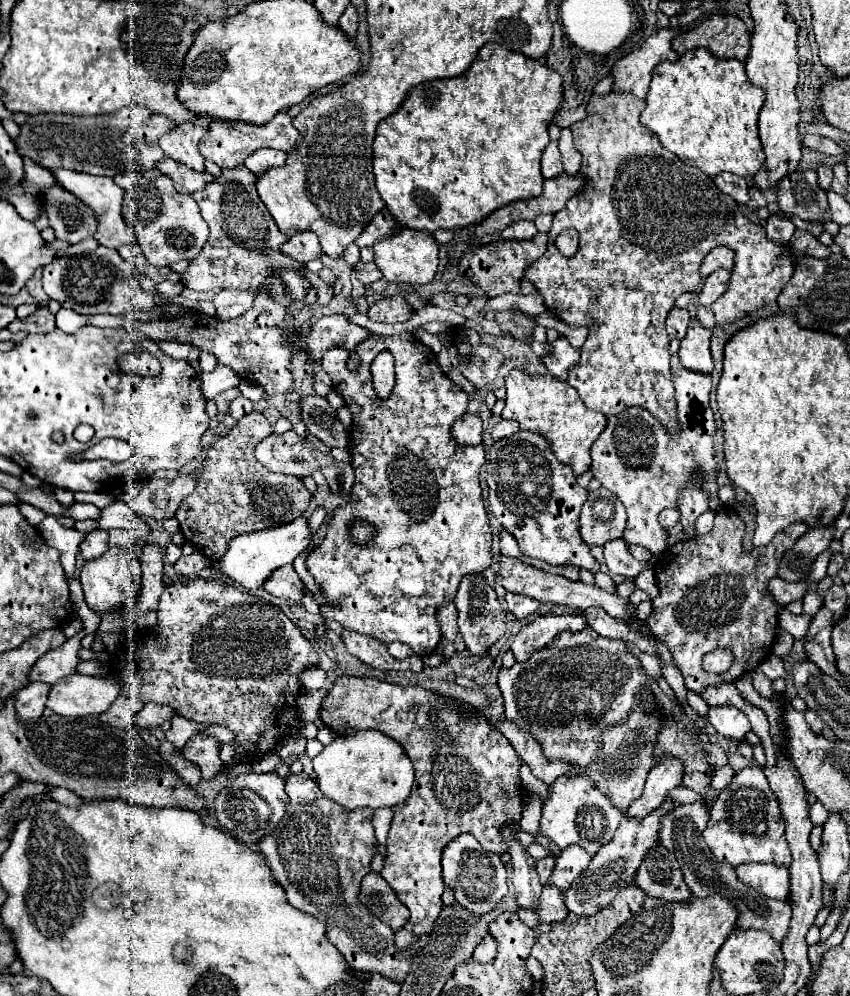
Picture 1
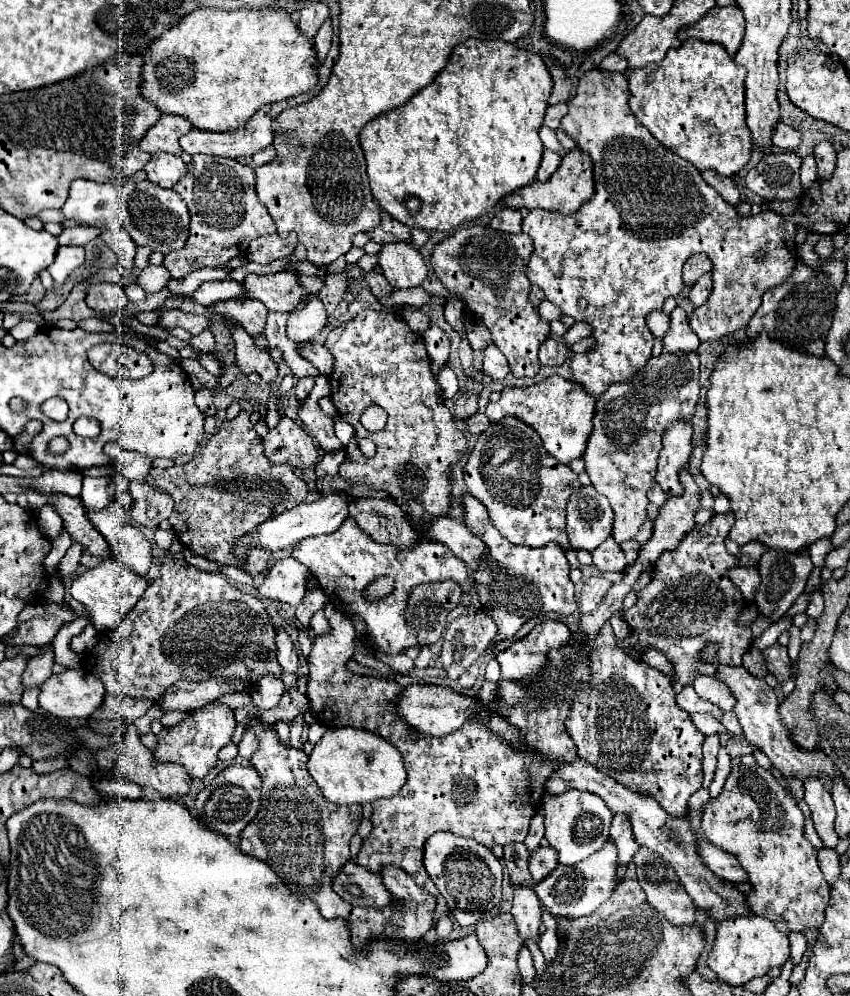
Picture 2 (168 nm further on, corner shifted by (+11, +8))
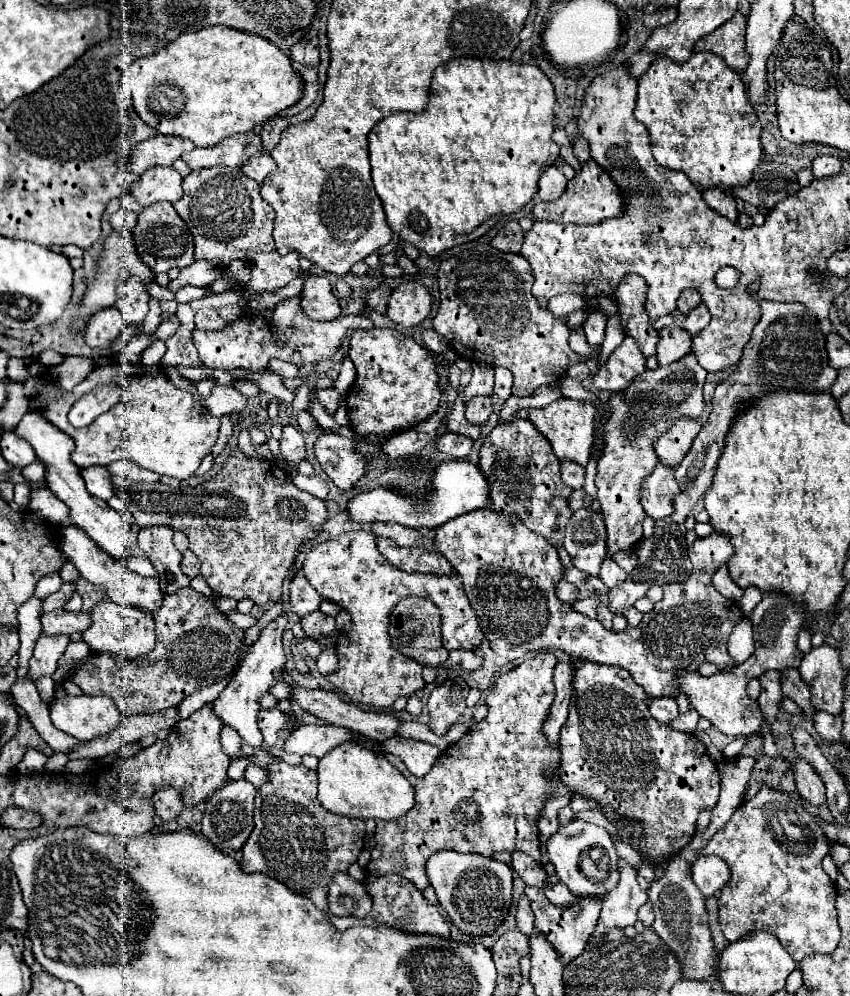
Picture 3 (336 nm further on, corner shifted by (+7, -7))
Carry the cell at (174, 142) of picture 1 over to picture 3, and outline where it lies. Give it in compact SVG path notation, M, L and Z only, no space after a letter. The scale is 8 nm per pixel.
M161 136L149 138L145 142L139 142L131 150L131 158L127 162L129 170L135 174L143 174L147 168L153 166L173 166L173 162L183 154L189 152L195 144L191 140L181 140L177 136Z

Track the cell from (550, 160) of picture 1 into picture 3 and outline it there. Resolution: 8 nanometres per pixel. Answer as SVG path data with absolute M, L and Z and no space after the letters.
M551 166L539 178L539 198L543 202L551 202L565 192L565 186L567 186L567 178L555 166Z

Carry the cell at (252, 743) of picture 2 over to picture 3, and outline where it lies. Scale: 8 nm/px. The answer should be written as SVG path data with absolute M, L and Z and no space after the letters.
M251 764L251 766L247 766L247 770L245 770L245 776L243 776L247 782L251 782L255 788L261 788L263 786L263 782L267 780L267 774L265 774L265 770L263 768L259 768L259 766L255 766L255 764Z

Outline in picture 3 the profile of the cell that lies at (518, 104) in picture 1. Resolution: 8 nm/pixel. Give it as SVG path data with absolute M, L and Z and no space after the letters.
M455 58L441 64L431 80L431 100L423 112L399 112L383 118L371 132L369 132L369 158L371 158L371 176L377 196L383 202L383 210L387 214L389 228L405 242L415 244L421 252L429 256L439 256L443 250L459 246L463 242L471 242L481 238L489 230L489 218L505 216L505 210L517 212L521 210L537 192L537 180L545 168L559 158L559 146L551 140L551 132L555 130L555 92L549 78L533 64L515 64L508 60L477 60L477 58Z

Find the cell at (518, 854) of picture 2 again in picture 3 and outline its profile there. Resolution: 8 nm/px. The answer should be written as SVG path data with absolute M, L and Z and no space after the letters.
M521 894L519 902L517 902L517 928L523 934L531 934L533 930L533 910L529 908L529 900L525 900L525 894Z

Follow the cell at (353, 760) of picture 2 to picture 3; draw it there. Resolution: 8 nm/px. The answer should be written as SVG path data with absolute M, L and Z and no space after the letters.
M353 740L335 746L319 760L319 802L325 810L347 816L347 818L381 818L393 820L407 814L413 808L413 786L411 782L379 752L369 750Z

